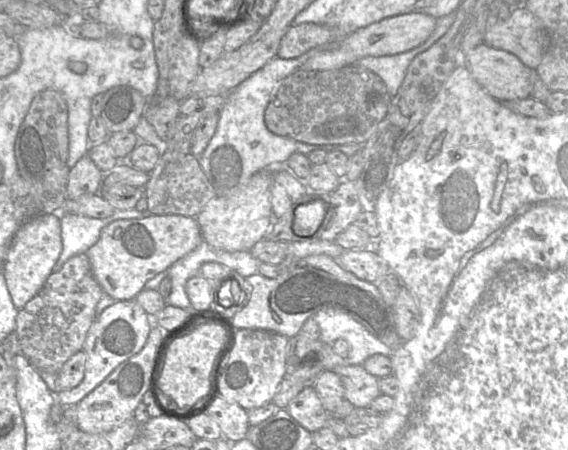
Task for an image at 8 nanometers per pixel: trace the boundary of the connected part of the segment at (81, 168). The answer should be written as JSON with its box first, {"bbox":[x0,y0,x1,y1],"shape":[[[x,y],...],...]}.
{"bbox":[67,154,102,200],"shape":[[[87,154],[84,155],[69,171],[67,199],[75,200],[83,195],[99,193],[102,180],[101,170]]]}

